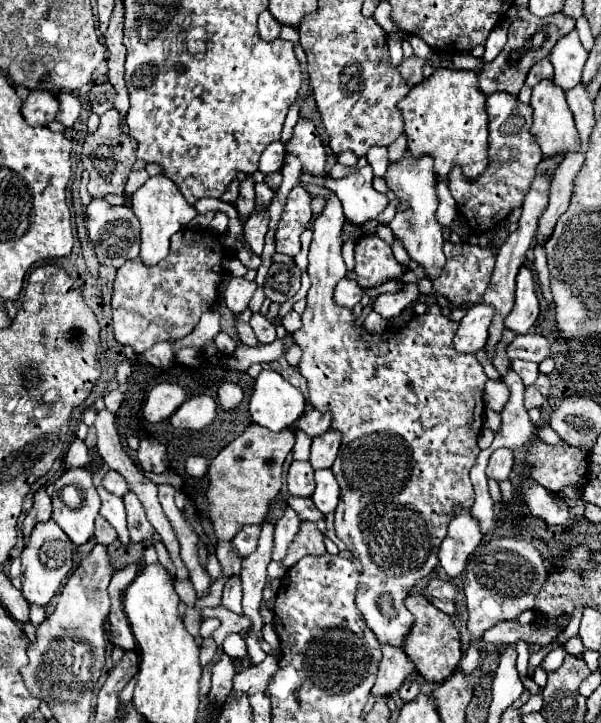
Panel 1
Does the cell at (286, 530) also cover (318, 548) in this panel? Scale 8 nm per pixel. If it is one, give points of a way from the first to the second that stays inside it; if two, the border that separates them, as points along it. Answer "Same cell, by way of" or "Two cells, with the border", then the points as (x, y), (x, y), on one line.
Two cells, with the border (280, 562), (286, 556), (290, 543), (292, 543), (294, 537), (296, 537), (296, 533), (298, 533), (300, 528), (301, 520)

